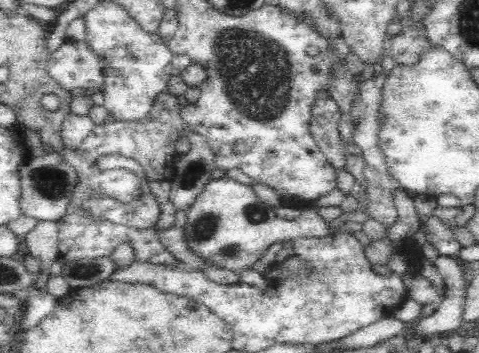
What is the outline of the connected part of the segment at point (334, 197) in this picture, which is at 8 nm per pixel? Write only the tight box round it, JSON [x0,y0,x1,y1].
[184,176,344,289]

